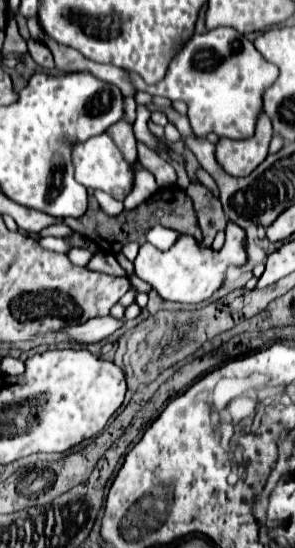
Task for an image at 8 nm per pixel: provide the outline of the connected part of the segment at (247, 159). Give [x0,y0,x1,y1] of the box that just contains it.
[217,113,273,177]

